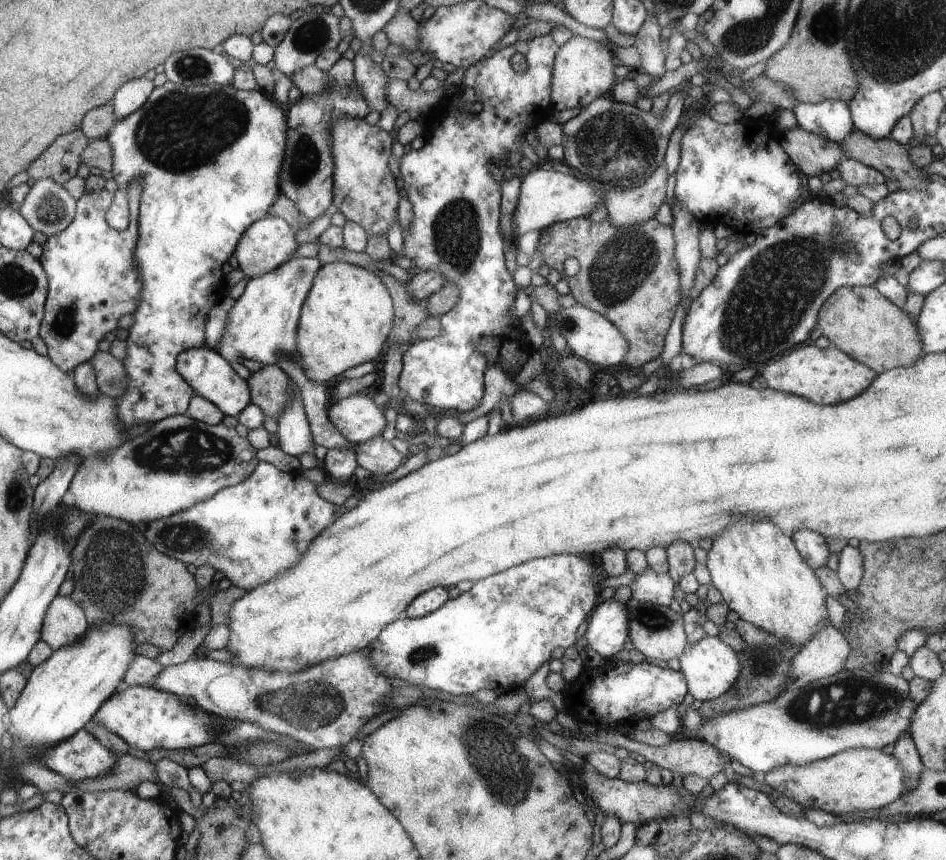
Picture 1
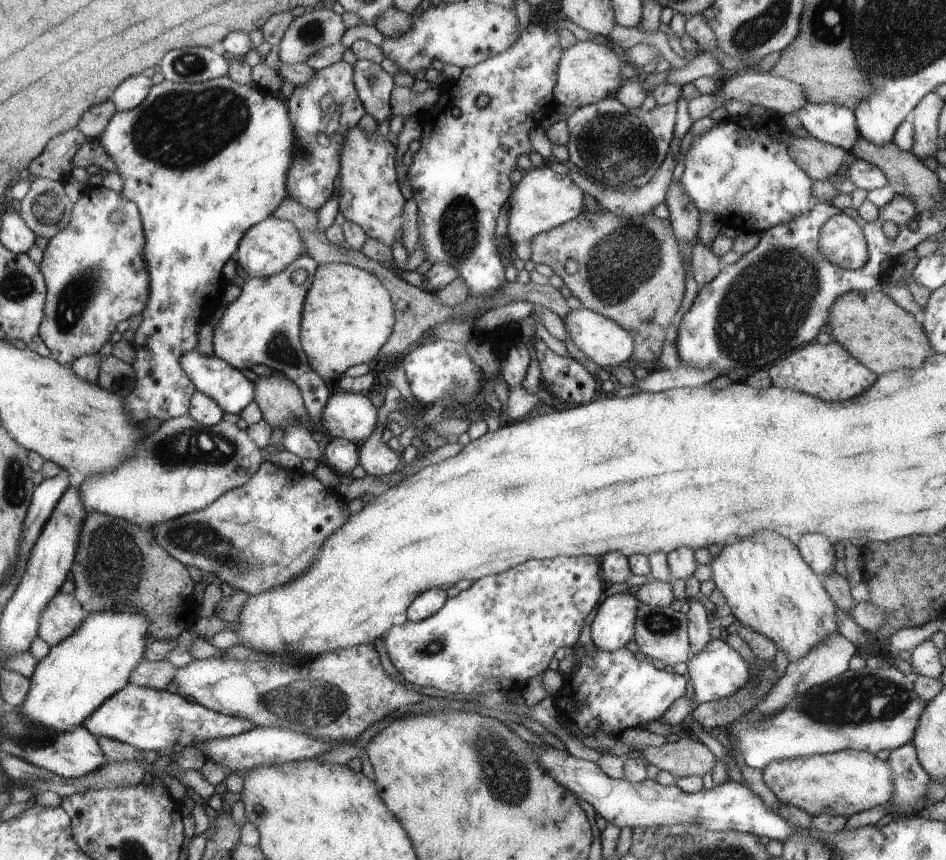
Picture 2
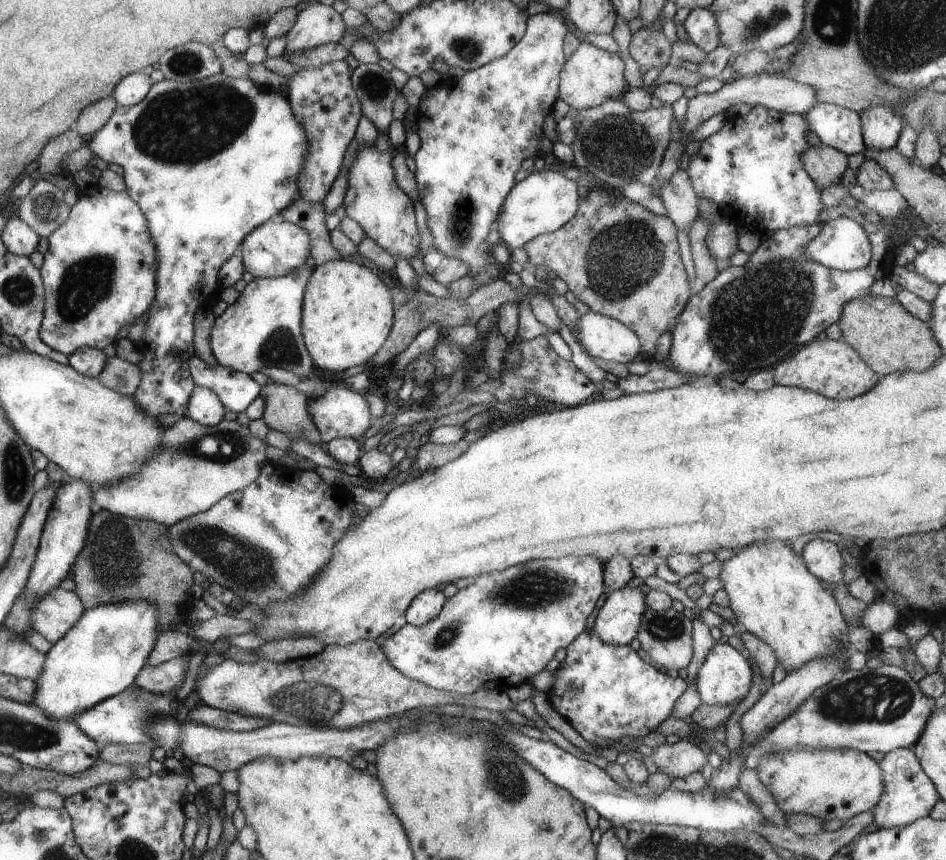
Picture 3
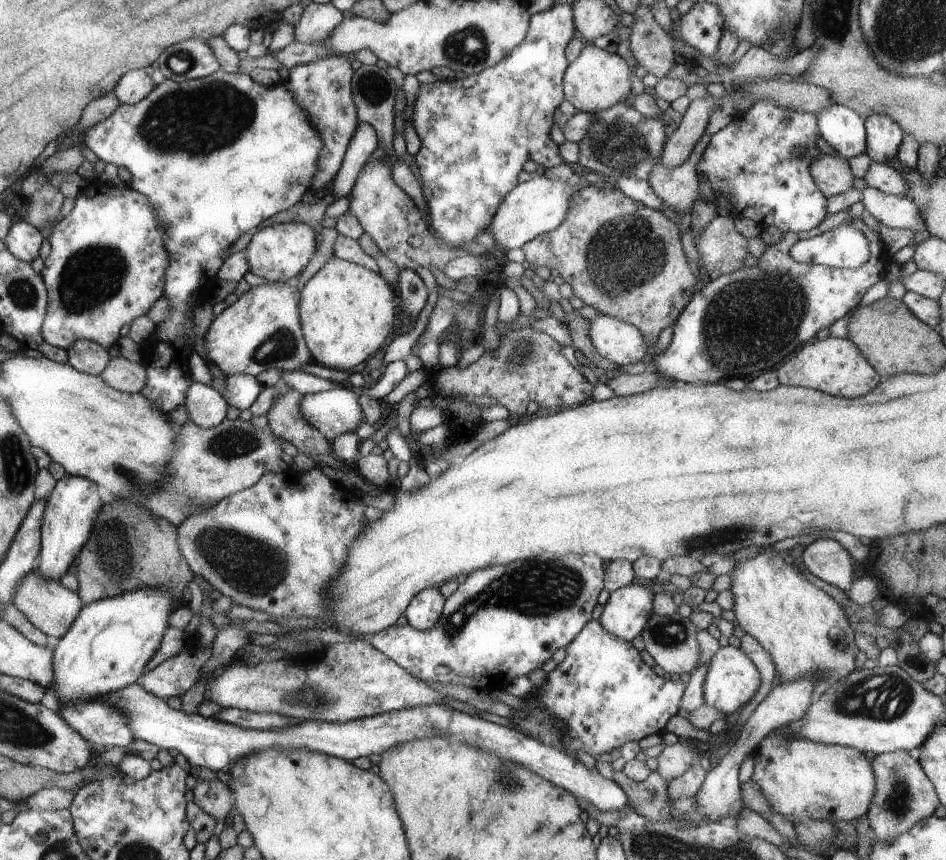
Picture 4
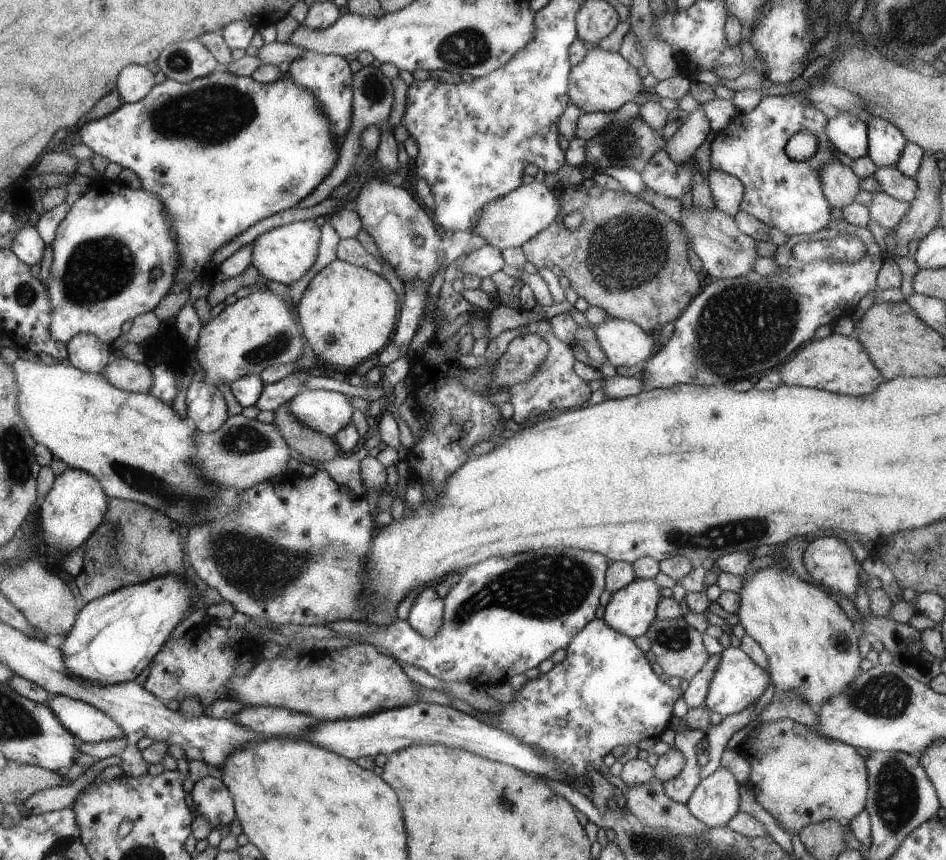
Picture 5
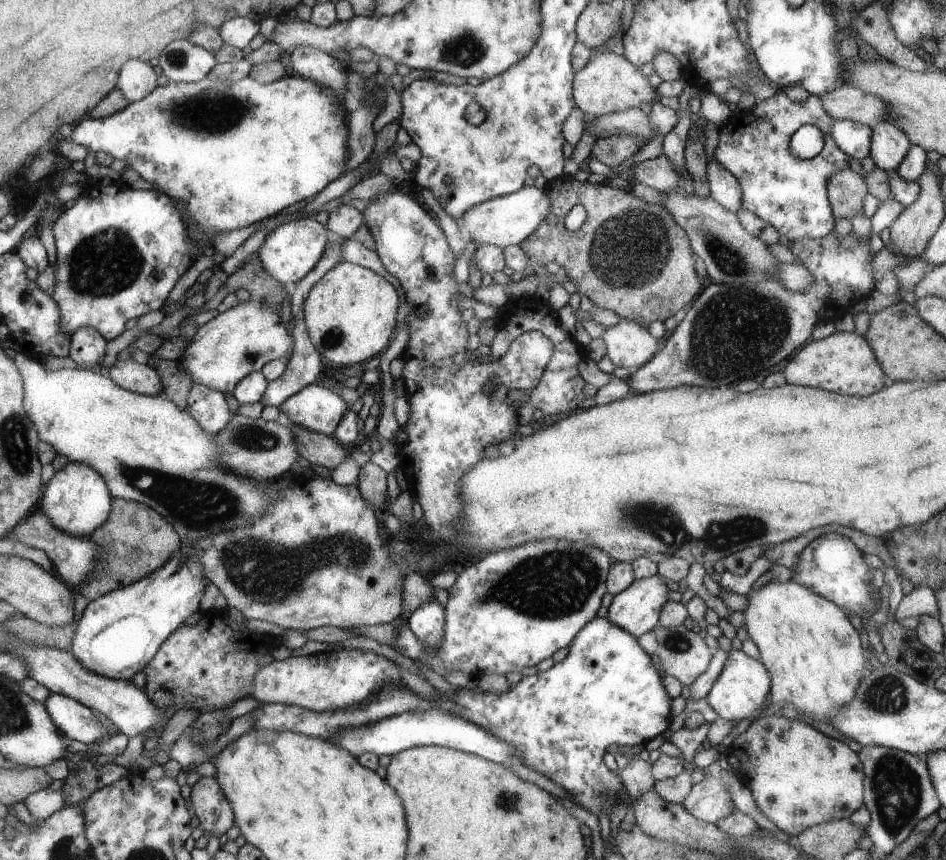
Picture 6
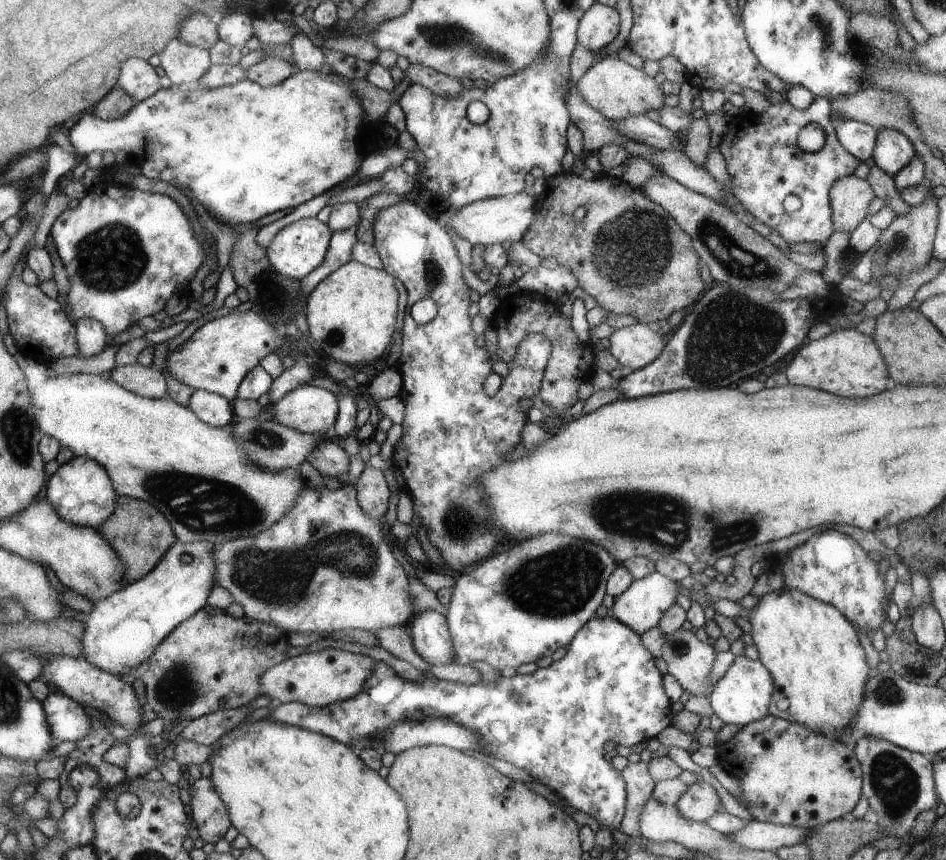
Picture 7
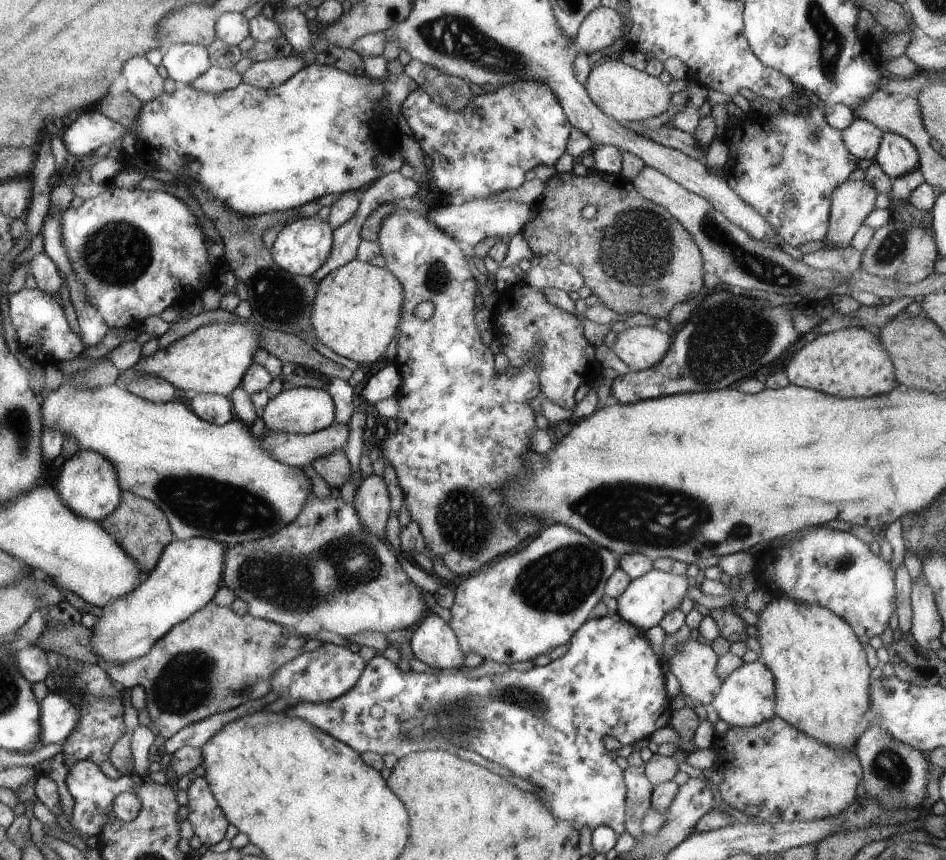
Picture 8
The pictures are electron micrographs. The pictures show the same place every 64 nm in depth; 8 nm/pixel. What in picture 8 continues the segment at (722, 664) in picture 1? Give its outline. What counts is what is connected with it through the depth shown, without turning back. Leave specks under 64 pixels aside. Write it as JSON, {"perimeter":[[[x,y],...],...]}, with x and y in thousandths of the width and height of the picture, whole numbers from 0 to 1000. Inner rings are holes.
{"perimeter":[[[804,767],[794,771],[786,769],[782,777],[777,777],[776,781],[763,792],[755,816],[749,821],[749,824],[757,827],[761,837],[765,837],[771,844],[784,847],[801,844],[820,834],[820,823],[820,788]]]}

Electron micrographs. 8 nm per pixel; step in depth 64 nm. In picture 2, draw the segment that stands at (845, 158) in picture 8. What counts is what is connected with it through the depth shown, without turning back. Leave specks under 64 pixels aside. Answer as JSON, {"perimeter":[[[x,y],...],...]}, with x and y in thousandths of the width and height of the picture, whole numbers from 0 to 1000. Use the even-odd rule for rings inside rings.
{"perimeter":[[[810,127],[803,135],[789,134],[786,137],[791,142],[761,141],[729,167],[723,181],[723,201],[718,209],[739,247],[753,247],[761,260],[774,263],[780,269],[804,271],[818,263],[833,260],[858,244],[858,240],[864,236],[858,226],[860,212],[834,179],[835,165],[840,158],[831,148],[827,136]]]}

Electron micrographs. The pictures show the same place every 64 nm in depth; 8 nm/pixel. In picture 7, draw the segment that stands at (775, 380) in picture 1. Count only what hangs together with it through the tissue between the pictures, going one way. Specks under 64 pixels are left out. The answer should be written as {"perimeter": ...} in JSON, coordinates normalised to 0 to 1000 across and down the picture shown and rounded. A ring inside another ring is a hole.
{"perimeter":[[[886,383],[869,395],[854,398],[846,405],[829,434],[835,447],[869,451],[894,463],[918,463],[945,449],[937,426],[936,416],[922,392],[905,383]]]}

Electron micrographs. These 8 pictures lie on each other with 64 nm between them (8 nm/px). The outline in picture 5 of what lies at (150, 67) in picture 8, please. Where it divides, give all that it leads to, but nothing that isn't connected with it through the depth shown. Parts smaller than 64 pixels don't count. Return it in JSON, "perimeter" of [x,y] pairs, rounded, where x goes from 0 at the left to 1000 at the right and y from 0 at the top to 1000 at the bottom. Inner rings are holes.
{"perimeter":[[[137,77],[125,93],[125,109],[131,120],[143,120],[152,114],[165,100],[163,86],[154,77]]]}

